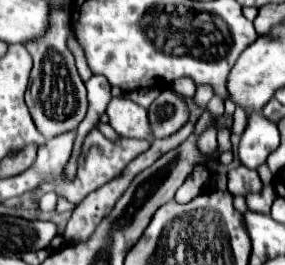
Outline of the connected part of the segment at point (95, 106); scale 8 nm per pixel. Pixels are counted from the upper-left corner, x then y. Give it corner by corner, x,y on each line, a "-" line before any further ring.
92,76
86,82
86,90
88,90
88,111
84,120
79,124
76,130
76,140
74,140
74,150
72,156
64,168
64,176
66,180
72,180
72,176
78,170
78,156
84,144
84,138
96,128
98,118
104,114
108,102
110,102
110,84
104,76

